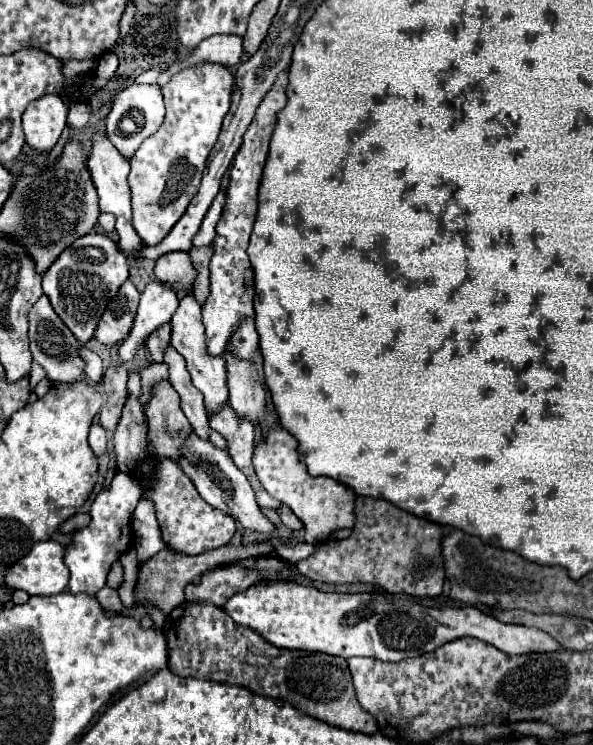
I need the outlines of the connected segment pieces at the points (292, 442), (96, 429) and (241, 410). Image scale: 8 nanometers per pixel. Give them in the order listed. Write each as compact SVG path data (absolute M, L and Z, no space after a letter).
M282 425L270 427L252 453L254 471L264 485L264 489L288 505L294 515L304 523L306 543L316 543L328 537L334 529L350 529L354 521L354 491L330 477L312 477L306 465L298 461L298 441Z
M94 423L94 425L90 427L88 443L90 443L90 447L92 447L94 455L102 455L102 453L106 451L106 443L108 443L108 439L106 439L106 431L102 429L102 425Z
M224 353L224 361L226 361L226 385L228 385L228 401L232 405L232 409L240 415L240 417L248 417L254 423L260 423L260 417L264 415L264 389L258 381L258 371L254 361L242 361L238 359L234 353Z

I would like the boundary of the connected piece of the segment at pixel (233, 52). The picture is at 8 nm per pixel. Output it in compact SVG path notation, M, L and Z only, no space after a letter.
M216 34L208 37L208 41L202 41L196 51L192 53L192 57L188 57L186 61L180 61L176 65L172 65L166 73L162 73L156 83L164 85L174 73L178 73L184 67L202 63L202 61L210 61L210 63L220 63L220 65L238 65L240 57L244 55L244 47L242 47L242 37L232 34Z

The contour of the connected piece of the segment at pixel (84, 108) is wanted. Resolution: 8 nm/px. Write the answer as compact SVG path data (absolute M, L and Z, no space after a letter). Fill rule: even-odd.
M78 99L74 103L70 103L70 111L68 111L68 125L72 129L80 129L88 123L90 117L90 105L86 99Z

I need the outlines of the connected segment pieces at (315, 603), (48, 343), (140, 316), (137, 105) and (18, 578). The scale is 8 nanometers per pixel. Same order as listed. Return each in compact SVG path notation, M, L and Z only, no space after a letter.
M264 581L236 593L224 607L224 611L242 627L250 627L260 633L268 643L282 649L320 651L328 655L340 655L344 659L360 655L380 661L402 661L432 653L448 641L474 637L494 645L506 655L538 653L562 649L538 629L524 625L508 625L496 621L492 615L478 607L424 607L412 599L408 601L384 601L370 593L324 593L314 587L298 585L292 581Z
M42 295L32 305L32 309L28 313L28 319L30 319L30 329L28 329L30 353L46 369L48 379L50 381L64 381L64 383L72 383L72 381L82 379L84 361L80 363L80 357L78 357L78 349L82 345L72 337L72 333L68 333L68 327L60 321L60 317L56 317L56 311L52 309L48 297Z
M150 281L142 291L130 337L118 349L122 363L132 361L138 347L144 345L144 339L148 337L148 333L158 329L158 325L168 323L176 309L178 309L176 291L166 283Z
M134 83L116 95L112 109L106 117L106 133L112 145L120 151L120 155L126 159L132 159L132 155L142 145L142 141L152 133L156 133L162 121L164 121L164 101L162 101L160 87Z
M56 541L36 543L26 557L22 557L16 565L12 565L12 569L6 571L6 587L10 591L22 589L28 595L56 595L56 593L64 591L68 585L68 579L70 579L70 571L64 563L64 551L66 551L66 547Z

